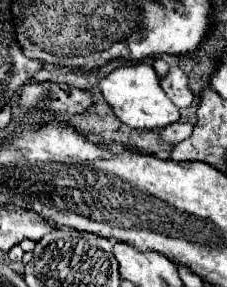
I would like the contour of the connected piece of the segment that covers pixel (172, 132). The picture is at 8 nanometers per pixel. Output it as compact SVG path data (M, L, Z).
M174 122L174 124L166 126L166 128L162 128L160 140L162 140L164 144L174 146L174 144L186 140L190 134L192 134L192 124L188 124L188 122Z

